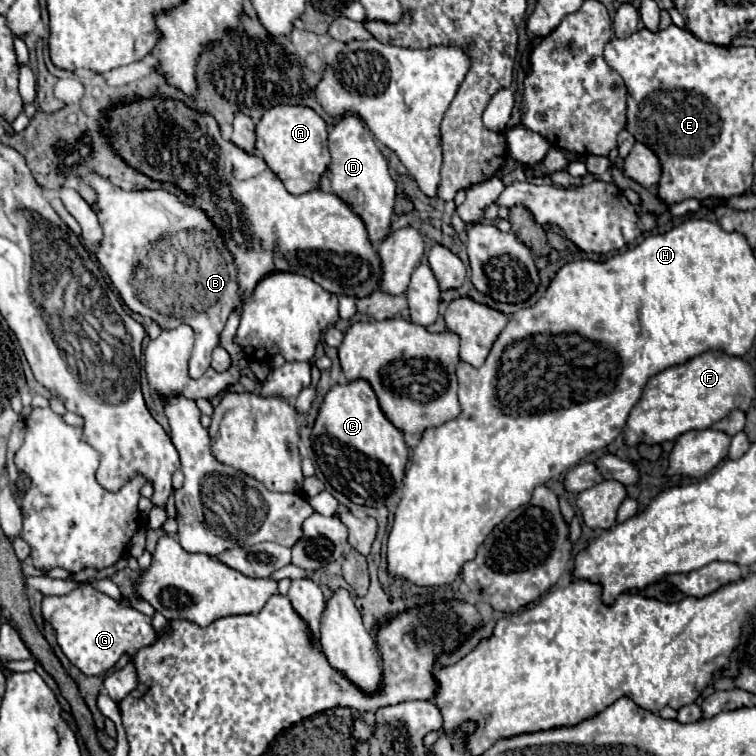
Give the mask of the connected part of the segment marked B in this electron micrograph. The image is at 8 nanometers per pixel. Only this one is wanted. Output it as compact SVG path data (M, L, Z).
M98 174L90 176L90 186L96 192L96 210L98 210L96 216L102 228L102 240L98 242L96 248L98 262L104 266L114 288L120 292L124 304L132 312L156 320L164 330L188 324L196 332L196 342L190 356L190 376L200 378L210 368L212 350L220 344L220 330L224 326L224 320L242 302L238 298L236 264L230 252L226 250L220 232L200 208L178 202L170 192L162 188L144 192L126 192L114 186L110 180L100 178Z

